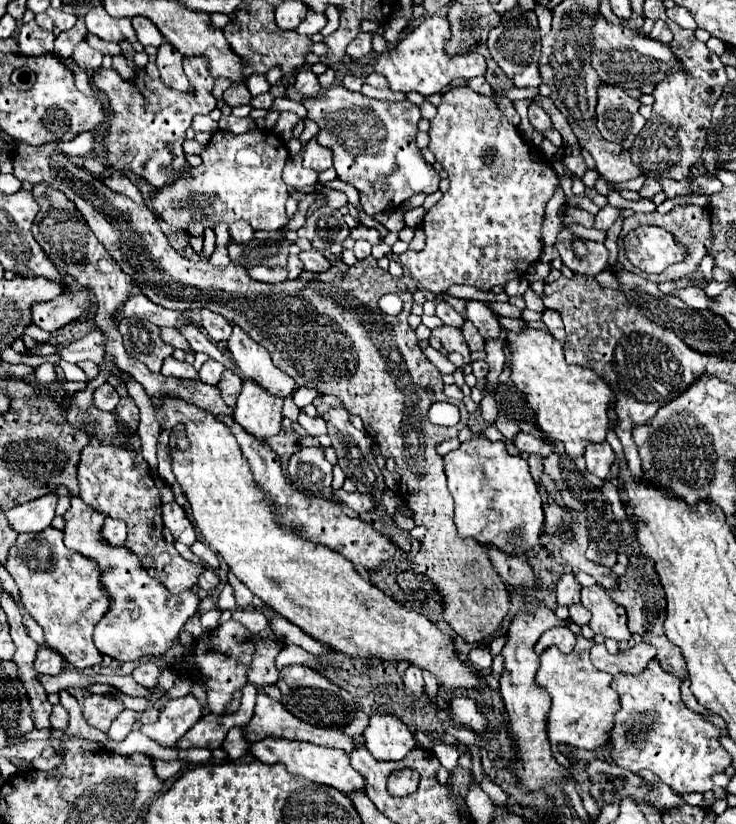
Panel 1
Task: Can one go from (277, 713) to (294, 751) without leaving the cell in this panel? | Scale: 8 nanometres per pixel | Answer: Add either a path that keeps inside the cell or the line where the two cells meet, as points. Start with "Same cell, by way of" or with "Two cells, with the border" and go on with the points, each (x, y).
Two cells, with the border (250, 743), (264, 740), (267, 736), (276, 736), (285, 737), (292, 741), (311, 742), (311, 744), (316, 744), (317, 746), (334, 748)

